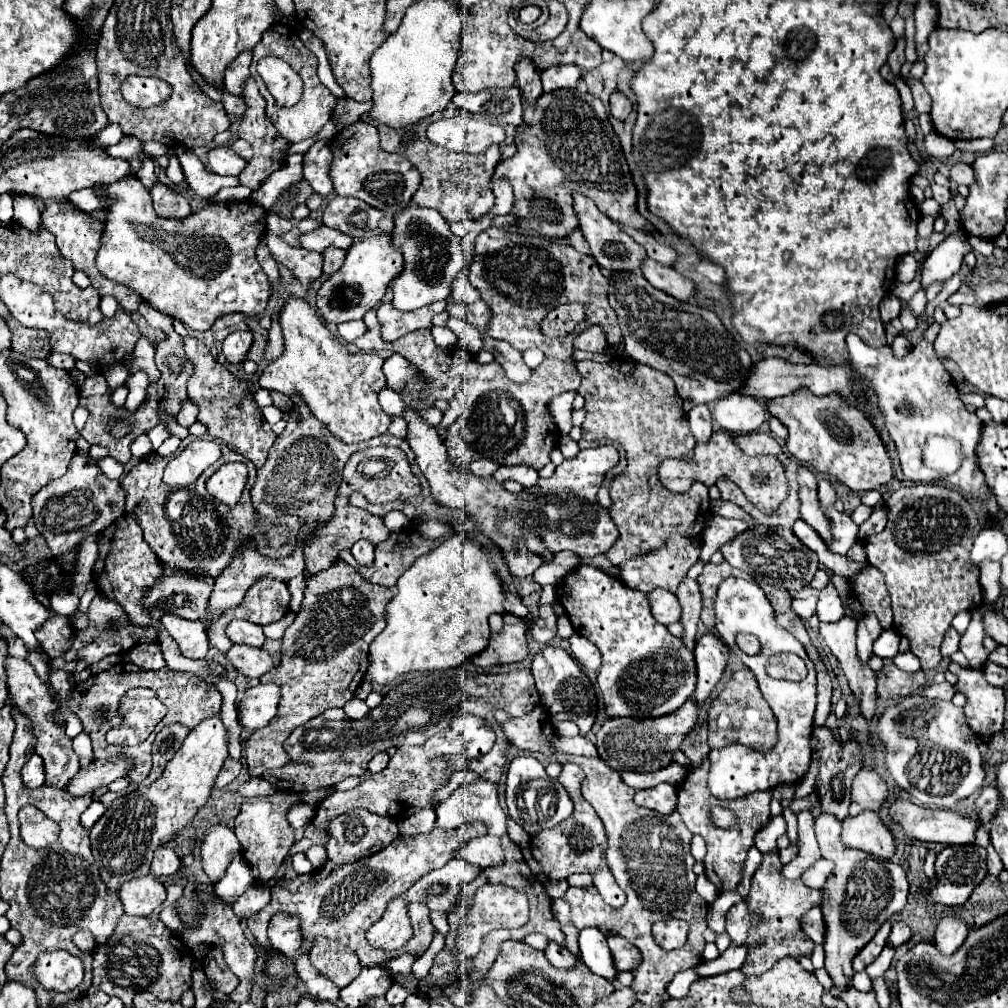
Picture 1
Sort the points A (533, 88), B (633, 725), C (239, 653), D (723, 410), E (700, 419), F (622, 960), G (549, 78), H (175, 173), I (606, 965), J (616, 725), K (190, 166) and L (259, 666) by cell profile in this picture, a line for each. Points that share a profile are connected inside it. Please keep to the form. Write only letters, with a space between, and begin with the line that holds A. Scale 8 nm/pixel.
A
B J
C L
D
E
F
G
H
I
K

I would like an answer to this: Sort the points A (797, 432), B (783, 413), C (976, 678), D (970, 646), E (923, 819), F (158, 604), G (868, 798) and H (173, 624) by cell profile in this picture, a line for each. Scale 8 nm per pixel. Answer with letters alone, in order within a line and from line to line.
A B
C
D
E
F
G
H

